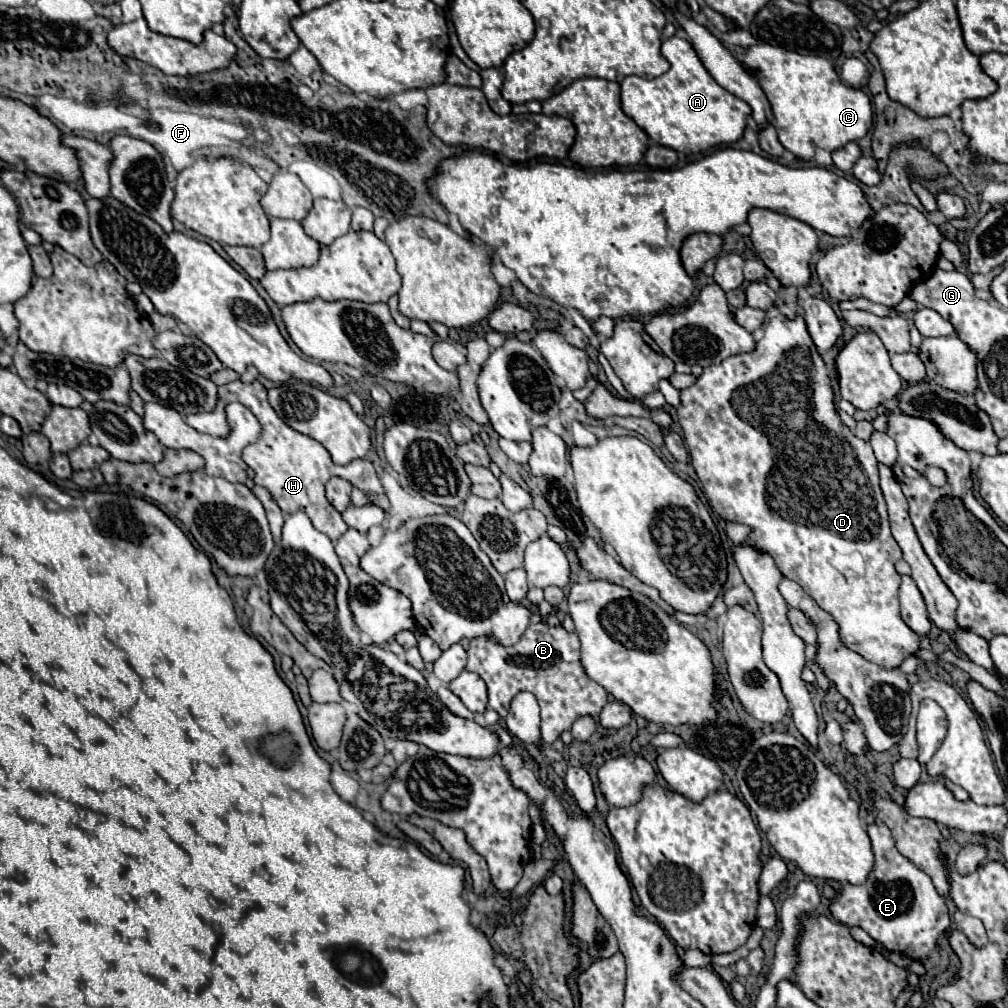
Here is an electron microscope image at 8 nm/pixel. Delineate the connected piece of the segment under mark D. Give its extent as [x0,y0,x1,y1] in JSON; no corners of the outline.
[677,307,919,669]

